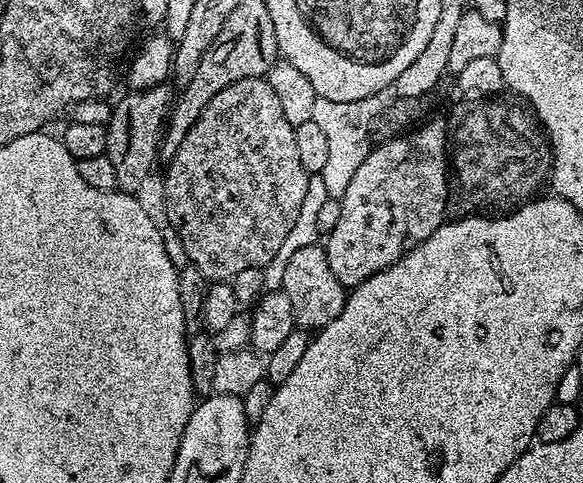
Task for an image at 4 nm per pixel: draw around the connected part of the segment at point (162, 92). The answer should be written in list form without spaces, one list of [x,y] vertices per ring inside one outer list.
[[[167,83],[152,88],[125,91],[120,101],[115,101],[112,117],[106,125],[106,154],[114,162],[117,189],[129,194],[140,194],[152,167],[158,164],[158,153],[166,121],[174,105],[174,92]]]

